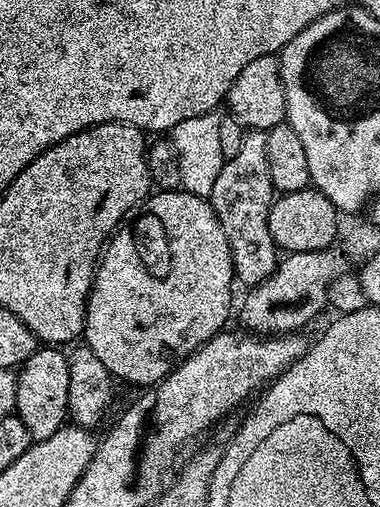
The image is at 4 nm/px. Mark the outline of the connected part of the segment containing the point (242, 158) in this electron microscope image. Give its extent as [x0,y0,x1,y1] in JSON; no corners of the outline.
[210,130,278,289]

